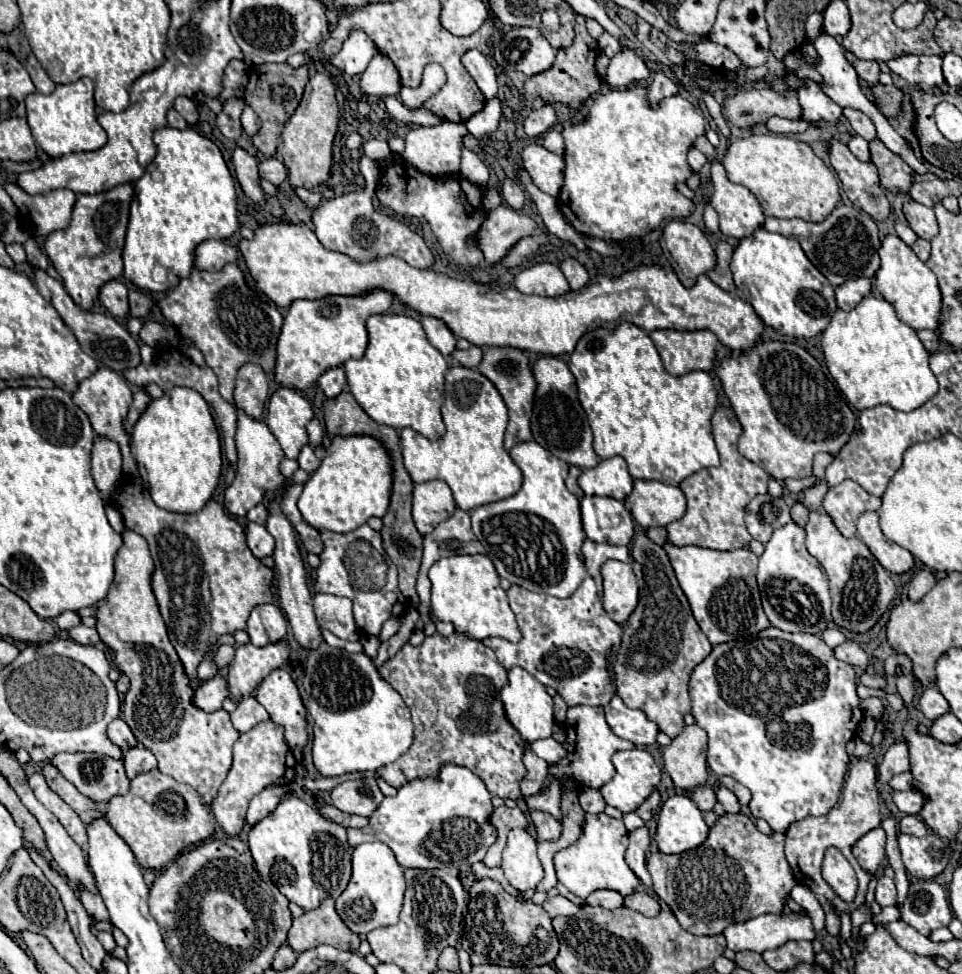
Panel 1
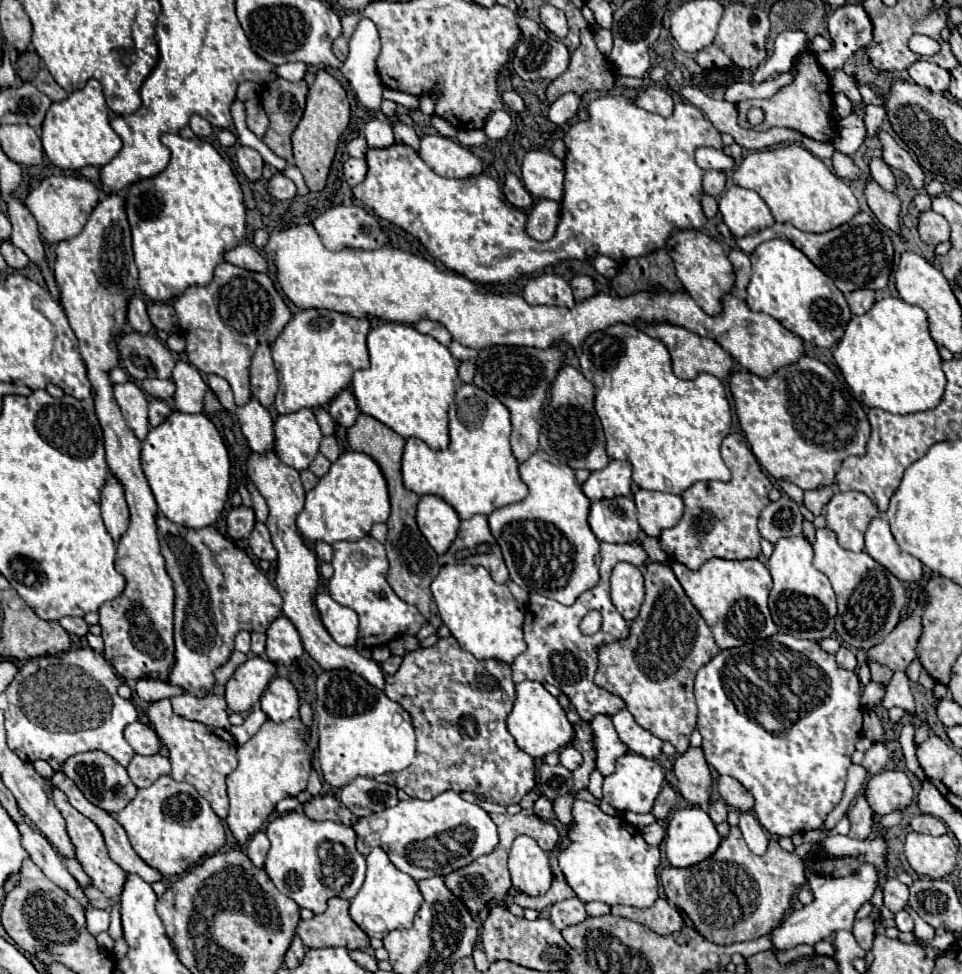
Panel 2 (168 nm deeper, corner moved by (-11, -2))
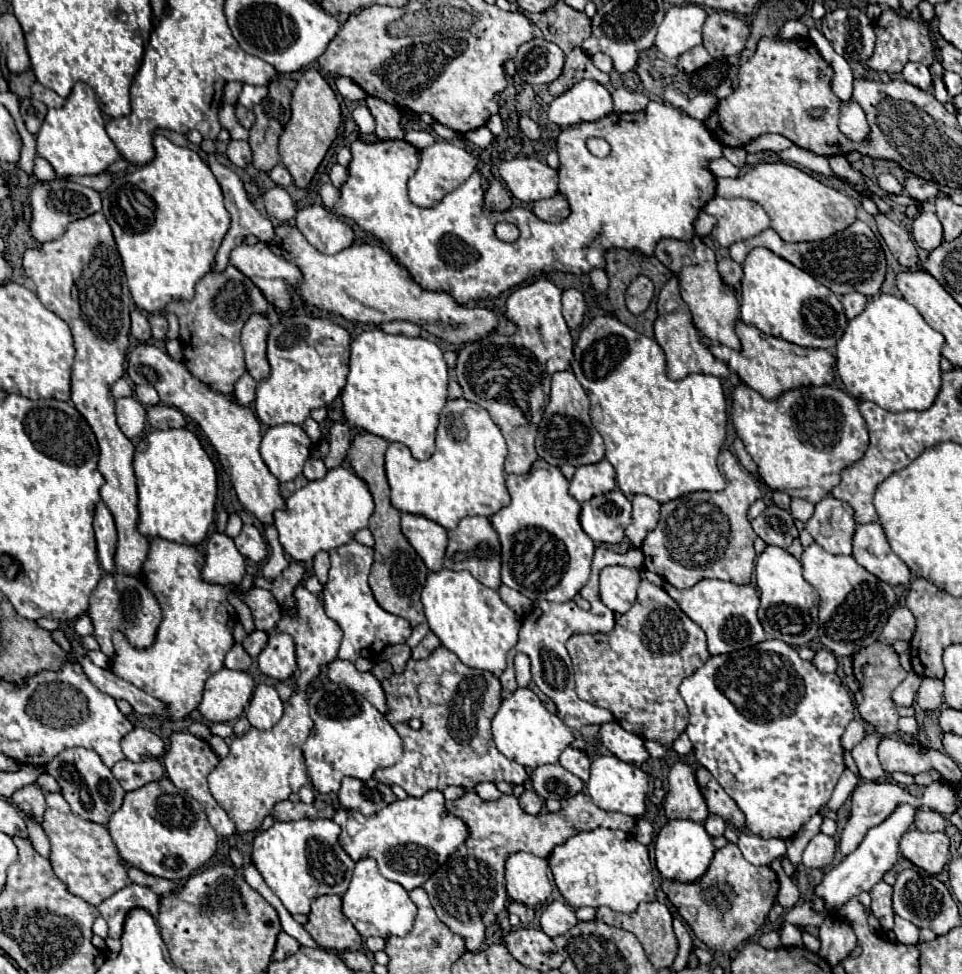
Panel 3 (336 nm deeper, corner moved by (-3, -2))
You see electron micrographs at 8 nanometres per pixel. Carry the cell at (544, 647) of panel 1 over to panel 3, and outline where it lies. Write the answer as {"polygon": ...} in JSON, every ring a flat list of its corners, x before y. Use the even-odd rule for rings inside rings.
{"polygon":[[597,547,595,549,595,557,593,557,593,565,591,565,591,579,581,589,581,597,591,603,591,611,581,611,579,605,573,599,565,601,565,603,551,603,551,601,535,603,533,611,523,619,523,625,521,625,521,631,519,631,519,641,509,651,509,655,507,655,507,669,499,677,503,691,515,691,517,689,517,681,515,681,513,659,515,659,517,653,525,653,531,659,533,683,547,697,551,697,555,701,559,717,571,729,581,729,581,727,591,725,591,723,601,725,601,723,607,723,607,721,615,719,611,711,601,709,601,707,597,707,593,703,587,703,587,701,577,697,577,693,575,693,575,679,573,679,573,663,571,663,569,651,565,647,567,639,573,637,573,635,579,635,579,633,609,633,615,627,615,615,599,599,599,573,607,565,625,565,625,567,643,569,643,551,637,549,637,547,631,547,625,553,617,553,617,551,611,551,611,549,605,549,605,547]]}

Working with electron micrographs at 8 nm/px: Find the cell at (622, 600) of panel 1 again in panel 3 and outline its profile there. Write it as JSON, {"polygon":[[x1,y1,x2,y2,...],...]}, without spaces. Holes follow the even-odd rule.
{"polygon":[[605,567,601,571,601,601,613,613,627,613,637,597,639,573,629,567]]}

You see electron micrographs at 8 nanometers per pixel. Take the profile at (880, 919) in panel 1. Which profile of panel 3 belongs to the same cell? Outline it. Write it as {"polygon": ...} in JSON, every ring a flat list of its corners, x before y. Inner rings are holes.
{"polygon":[[895,915,893,931,895,931,899,943,905,943,905,945,917,945,919,943,919,929,911,921,907,921,899,915]]}

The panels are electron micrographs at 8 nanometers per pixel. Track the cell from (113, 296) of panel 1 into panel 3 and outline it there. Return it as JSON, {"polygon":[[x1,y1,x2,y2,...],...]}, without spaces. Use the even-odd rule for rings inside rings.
{"polygon":[[135,309,131,311,131,335,139,341,149,341,151,339,151,327,149,327,149,321,147,317]]}

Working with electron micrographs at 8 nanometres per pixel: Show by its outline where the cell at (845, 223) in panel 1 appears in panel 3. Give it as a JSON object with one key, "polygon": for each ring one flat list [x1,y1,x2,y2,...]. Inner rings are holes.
{"polygon":[[859,219,853,225,849,225,847,229,827,237,825,241,811,241,811,243,787,243,773,229,765,229,763,233,755,235,751,239,733,243,729,247,731,259,735,259,737,263,743,263,747,253,753,247,761,247,761,245,771,249,775,255,787,259,795,267,811,273,819,283,829,287,835,295,845,295,845,293,851,293,851,291,859,291,867,297,875,297,875,295,879,295,881,283,885,279,885,255,883,255,881,243,875,237,875,233]]}

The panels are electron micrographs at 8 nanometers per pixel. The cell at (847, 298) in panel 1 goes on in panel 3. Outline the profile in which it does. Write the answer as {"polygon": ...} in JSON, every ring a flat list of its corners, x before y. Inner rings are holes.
{"polygon":[[847,293,841,297,841,303,843,303,843,309,845,309,845,315,847,319,855,319,859,313,863,313,865,305,867,305,867,297,863,293]]}

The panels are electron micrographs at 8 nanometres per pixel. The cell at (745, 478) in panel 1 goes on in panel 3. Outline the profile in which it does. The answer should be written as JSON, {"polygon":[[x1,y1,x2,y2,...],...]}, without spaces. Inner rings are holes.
{"polygon":[[721,449,717,465,727,487,717,493,695,491,663,503,659,525,641,545,647,569,679,589,687,589,703,577,731,579,733,583,749,583,753,577,753,541,757,535,747,519,747,509,761,499,761,491,729,449]]}

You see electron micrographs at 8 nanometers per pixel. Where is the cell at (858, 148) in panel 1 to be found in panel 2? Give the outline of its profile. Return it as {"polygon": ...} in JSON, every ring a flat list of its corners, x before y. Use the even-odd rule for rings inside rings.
{"polygon":[[871,159,869,167,871,167,873,179,875,179,885,191,895,191,897,179,895,179,895,175,889,171,889,167,887,167,881,159]]}

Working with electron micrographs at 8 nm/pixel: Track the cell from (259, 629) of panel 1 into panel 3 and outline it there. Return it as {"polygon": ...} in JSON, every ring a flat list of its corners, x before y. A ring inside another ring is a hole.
{"polygon":[[271,633,265,649,257,657,259,669,273,679,287,679,295,673,295,641,289,633]]}

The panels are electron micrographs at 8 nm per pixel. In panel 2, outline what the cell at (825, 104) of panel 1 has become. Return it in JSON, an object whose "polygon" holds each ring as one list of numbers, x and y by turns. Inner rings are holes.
{"polygon":[[849,115,849,117,839,121,833,145,835,145,835,149,839,149,843,153,853,155,863,145,863,139,865,139,863,121,859,117,855,117,855,115]]}

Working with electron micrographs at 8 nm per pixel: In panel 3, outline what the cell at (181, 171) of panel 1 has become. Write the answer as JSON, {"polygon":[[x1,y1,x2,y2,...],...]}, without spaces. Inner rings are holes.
{"polygon":[[163,135,153,139,155,159,141,169,133,169,117,177,103,191,103,213,113,229,117,249,121,253,123,271,129,291,139,309,147,313,161,313,173,299,191,299,195,295,195,283,215,263,217,249,229,231,231,217,223,205,223,191,217,183,211,167,189,147,173,145]]}

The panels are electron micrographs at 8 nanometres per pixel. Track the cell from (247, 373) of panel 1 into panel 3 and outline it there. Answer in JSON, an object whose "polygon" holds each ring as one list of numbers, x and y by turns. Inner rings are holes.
{"polygon":[[251,315,251,319,241,331,241,345,245,349,247,371,255,381,263,381,271,373,267,361,267,331,269,319,263,315]]}

